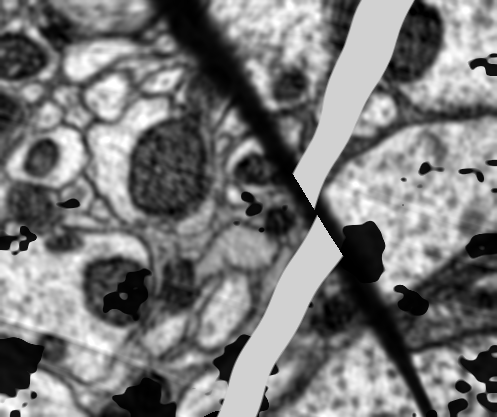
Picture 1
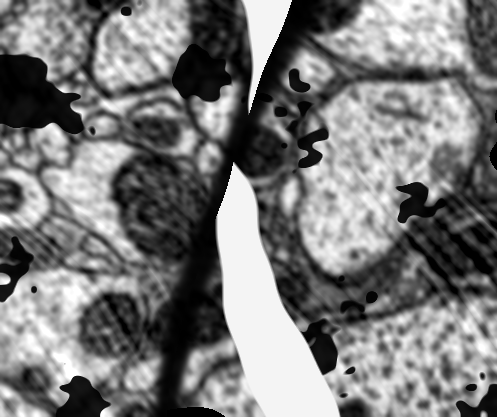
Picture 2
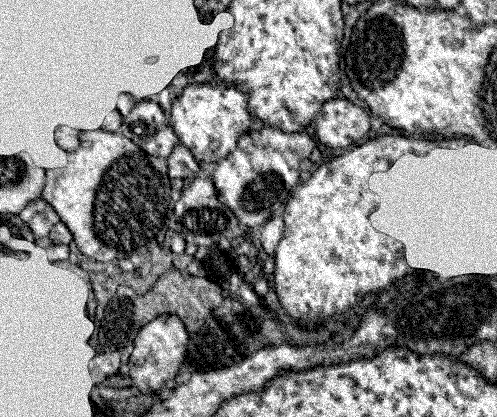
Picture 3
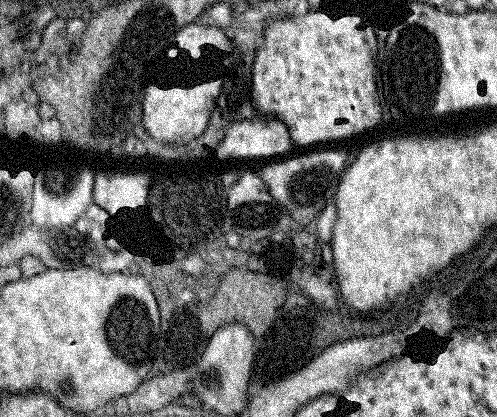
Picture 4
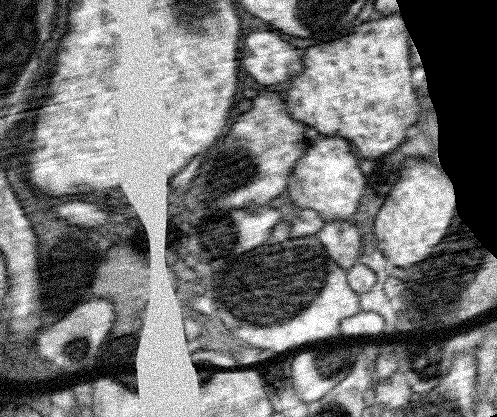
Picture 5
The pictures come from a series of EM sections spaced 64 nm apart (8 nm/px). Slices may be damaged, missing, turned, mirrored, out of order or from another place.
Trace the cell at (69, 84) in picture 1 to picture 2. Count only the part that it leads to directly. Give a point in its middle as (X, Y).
(15, 140)

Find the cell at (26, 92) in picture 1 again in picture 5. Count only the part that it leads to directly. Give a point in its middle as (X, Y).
(384, 363)

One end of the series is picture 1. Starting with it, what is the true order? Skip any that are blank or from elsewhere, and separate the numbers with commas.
1, 2, 3, 4, 5

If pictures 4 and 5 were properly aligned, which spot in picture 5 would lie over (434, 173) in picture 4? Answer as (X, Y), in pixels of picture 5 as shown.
(164, 47)

